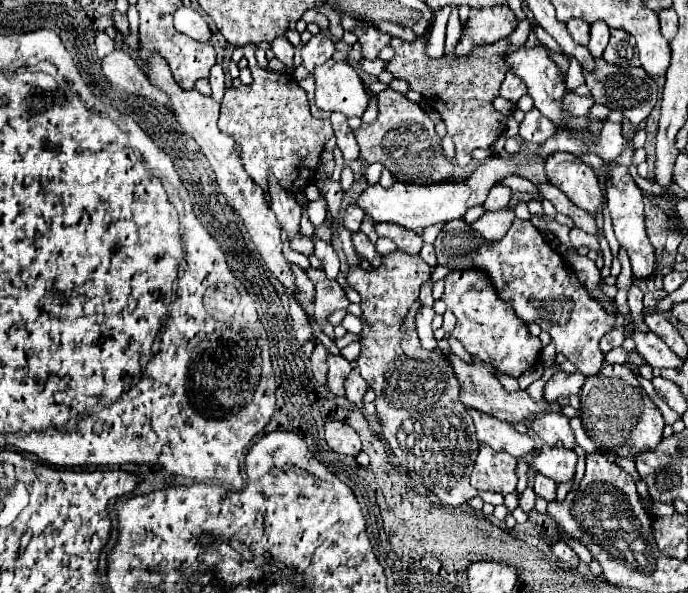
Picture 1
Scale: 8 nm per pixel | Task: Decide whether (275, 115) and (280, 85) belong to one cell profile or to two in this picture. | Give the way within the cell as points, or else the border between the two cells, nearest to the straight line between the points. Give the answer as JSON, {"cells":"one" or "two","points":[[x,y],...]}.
{"cells":"one","points":[[279,111]]}

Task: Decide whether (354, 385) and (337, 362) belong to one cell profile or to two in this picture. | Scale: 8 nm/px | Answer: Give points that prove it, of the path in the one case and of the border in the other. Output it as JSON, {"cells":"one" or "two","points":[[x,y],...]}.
{"cells":"two","points":[[344,396],[344,383],[347,379],[347,376],[349,376],[349,374],[351,373],[352,368]]}

